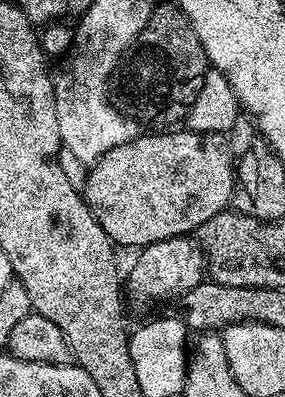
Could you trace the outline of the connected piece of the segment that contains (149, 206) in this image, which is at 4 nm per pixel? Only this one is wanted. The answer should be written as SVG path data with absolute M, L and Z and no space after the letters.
M182 130L183 132L163 132L160 136L146 136L140 134L132 140L128 140L117 148L106 153L106 155L98 161L91 177L87 180L87 192L85 188L85 199L91 206L91 211L95 214L100 226L105 230L105 234L111 239L112 245L123 248L142 249L153 242L161 242L168 240L174 236L186 236L194 233L203 223L208 222L217 213L224 211L232 203L233 197L237 191L237 177L235 174L235 155L231 152L231 146L226 135L217 132L193 132L190 130Z

